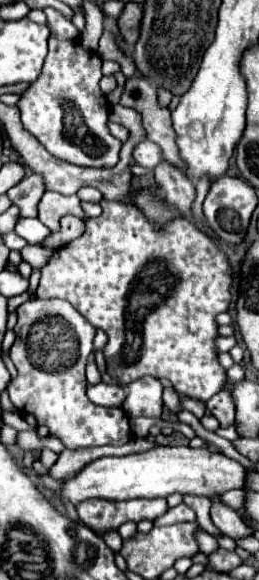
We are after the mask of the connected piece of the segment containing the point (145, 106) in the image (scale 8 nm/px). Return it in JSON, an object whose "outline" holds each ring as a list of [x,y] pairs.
{"outline":[[[132,76],[126,80],[122,98],[122,106],[134,108],[142,116],[142,126],[146,130],[146,138],[156,142],[162,150],[162,156],[182,168],[182,160],[178,156],[178,148],[174,142],[174,130],[172,130],[172,120],[170,120],[170,108],[162,106],[158,102],[158,90],[142,76]]]}

